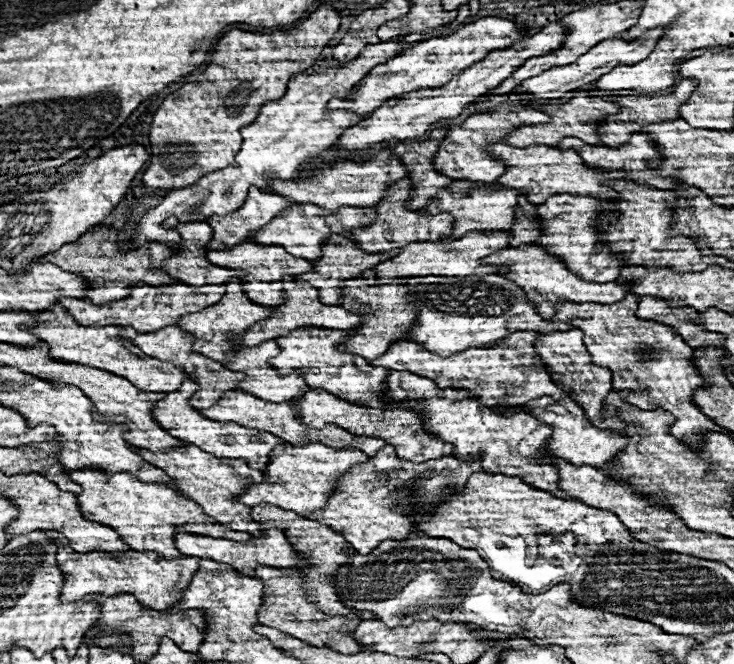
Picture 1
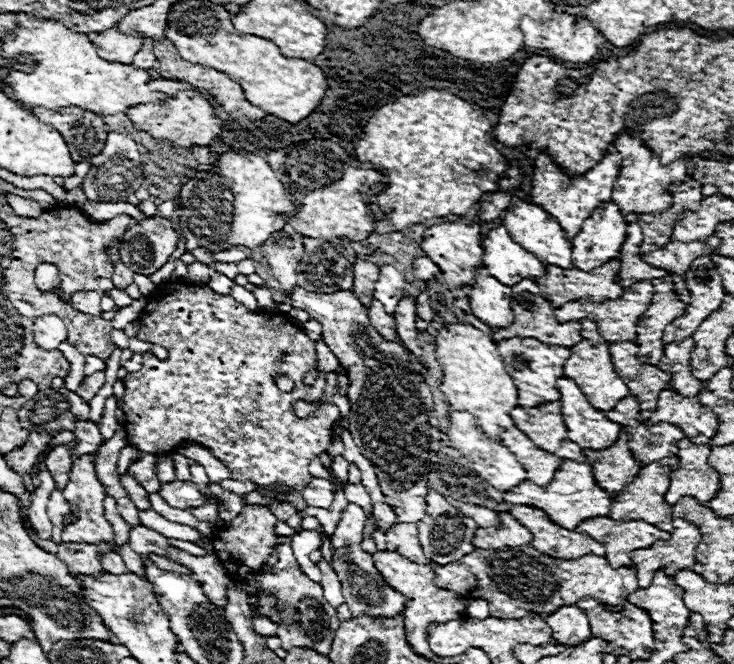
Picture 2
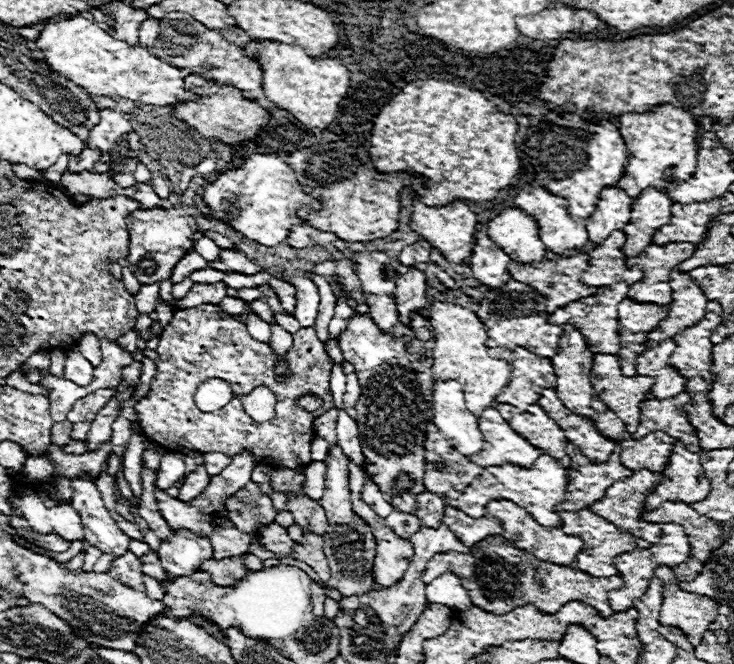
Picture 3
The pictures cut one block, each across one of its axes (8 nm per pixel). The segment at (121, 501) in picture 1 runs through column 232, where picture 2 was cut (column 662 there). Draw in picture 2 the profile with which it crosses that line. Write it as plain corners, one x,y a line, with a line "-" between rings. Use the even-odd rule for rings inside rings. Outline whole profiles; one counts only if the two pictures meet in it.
590,518
576,526
576,532
588,532
594,540
600,540
606,548
606,560
612,568
626,566
626,558
632,550
650,548
656,540
668,540
670,532
656,528
654,524
632,520
632,522
616,522
612,518

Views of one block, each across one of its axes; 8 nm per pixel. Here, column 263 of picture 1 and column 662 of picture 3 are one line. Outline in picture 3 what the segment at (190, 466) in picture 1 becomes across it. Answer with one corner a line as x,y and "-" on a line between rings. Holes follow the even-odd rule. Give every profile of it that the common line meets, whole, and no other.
638,470
634,472
630,478
622,478
616,484
612,484
612,488
608,488
604,500
592,504
590,512
616,524
620,530
632,534
632,536
640,536
644,540
648,540
650,544
654,544
656,540
660,540
662,536
662,528
660,524
652,524
652,522
644,522
644,506
646,506
646,496
654,492
654,488
664,480
662,472
650,472
650,470

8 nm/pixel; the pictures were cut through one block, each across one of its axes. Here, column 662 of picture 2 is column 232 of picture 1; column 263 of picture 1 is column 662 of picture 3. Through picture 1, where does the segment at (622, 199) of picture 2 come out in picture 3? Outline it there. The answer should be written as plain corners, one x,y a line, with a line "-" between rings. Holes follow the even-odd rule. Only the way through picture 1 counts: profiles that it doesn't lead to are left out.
660,106
654,112
646,114
624,114
618,120
618,132
624,138
628,158
624,176
620,178
618,188
622,188
630,198
640,196
640,192
648,186
666,188
668,182
664,180
664,172
674,168
674,176
678,180
688,180
696,170
698,144
696,152
696,132
698,119
690,116
688,112
672,106

